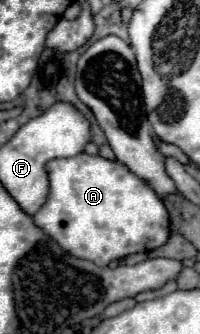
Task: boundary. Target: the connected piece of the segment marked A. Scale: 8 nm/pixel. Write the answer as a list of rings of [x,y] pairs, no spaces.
[[[80,152],[74,158],[50,160],[46,164],[46,172],[50,180],[50,190],[44,206],[34,214],[34,224],[52,240],[56,240],[60,248],[70,256],[96,262],[100,268],[104,268],[112,260],[120,260],[136,252],[148,252],[168,242],[170,216],[166,206],[156,196],[156,192],[148,184],[144,184],[144,180],[140,180],[120,162]]]

